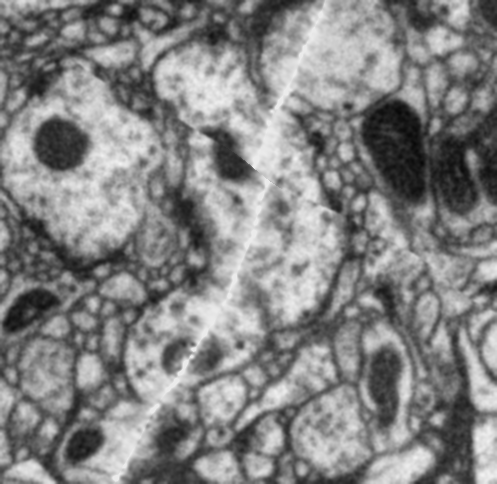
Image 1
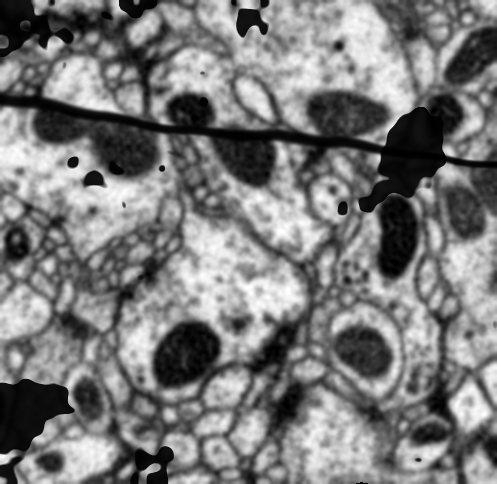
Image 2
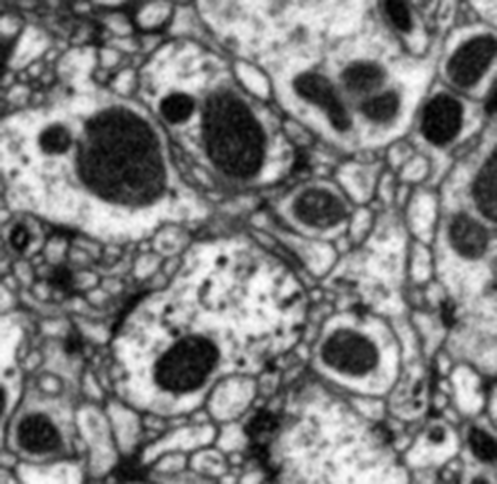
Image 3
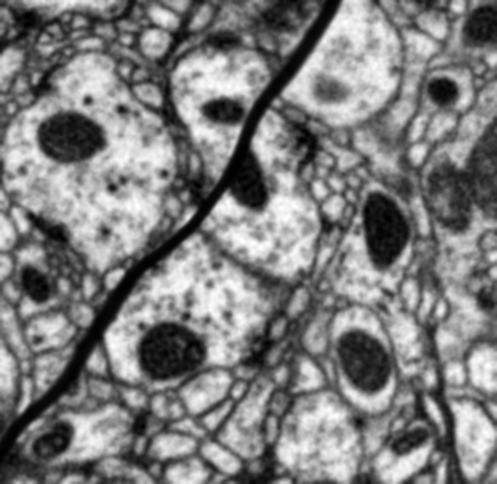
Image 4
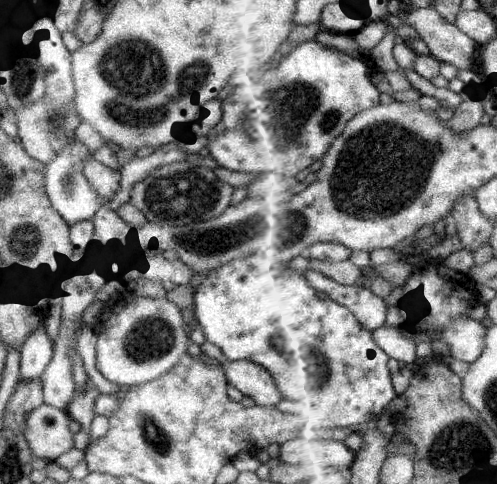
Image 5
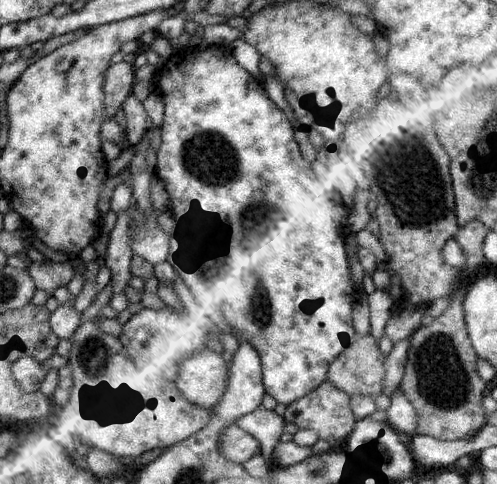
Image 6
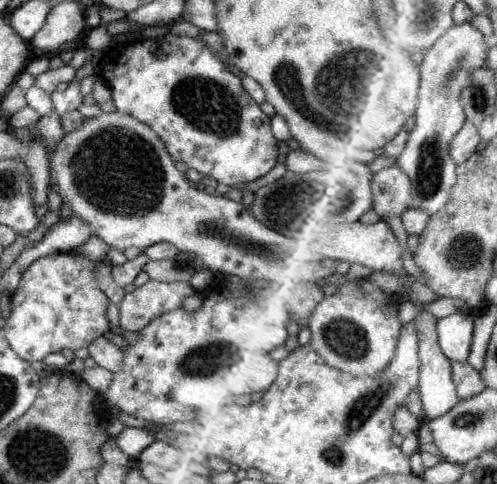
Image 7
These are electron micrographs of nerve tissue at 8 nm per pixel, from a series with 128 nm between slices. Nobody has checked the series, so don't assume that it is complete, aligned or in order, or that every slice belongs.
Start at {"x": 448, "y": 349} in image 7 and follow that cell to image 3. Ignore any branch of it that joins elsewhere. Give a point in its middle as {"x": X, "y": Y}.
{"x": 468, "y": 398}

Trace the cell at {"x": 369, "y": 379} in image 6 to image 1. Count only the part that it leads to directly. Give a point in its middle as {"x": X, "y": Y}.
{"x": 347, "y": 345}

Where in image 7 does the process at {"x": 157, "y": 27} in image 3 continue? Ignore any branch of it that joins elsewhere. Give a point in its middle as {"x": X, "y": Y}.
{"x": 166, "y": 8}

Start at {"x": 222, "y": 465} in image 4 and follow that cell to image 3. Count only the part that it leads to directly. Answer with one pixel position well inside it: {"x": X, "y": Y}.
{"x": 209, "y": 462}

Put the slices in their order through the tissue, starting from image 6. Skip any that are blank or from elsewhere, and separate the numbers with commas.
6, 1, 4, 2, 3, 5, 7

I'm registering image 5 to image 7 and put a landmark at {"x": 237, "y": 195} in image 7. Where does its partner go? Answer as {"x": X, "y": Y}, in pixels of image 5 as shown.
{"x": 257, "y": 180}

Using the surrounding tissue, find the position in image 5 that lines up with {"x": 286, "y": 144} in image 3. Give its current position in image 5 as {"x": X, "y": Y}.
{"x": 208, "y": 136}

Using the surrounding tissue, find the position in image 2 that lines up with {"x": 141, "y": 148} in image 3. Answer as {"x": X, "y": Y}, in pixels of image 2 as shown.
{"x": 143, "y": 136}

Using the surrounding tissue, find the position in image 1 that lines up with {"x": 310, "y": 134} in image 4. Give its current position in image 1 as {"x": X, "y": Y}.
{"x": 320, "y": 132}

